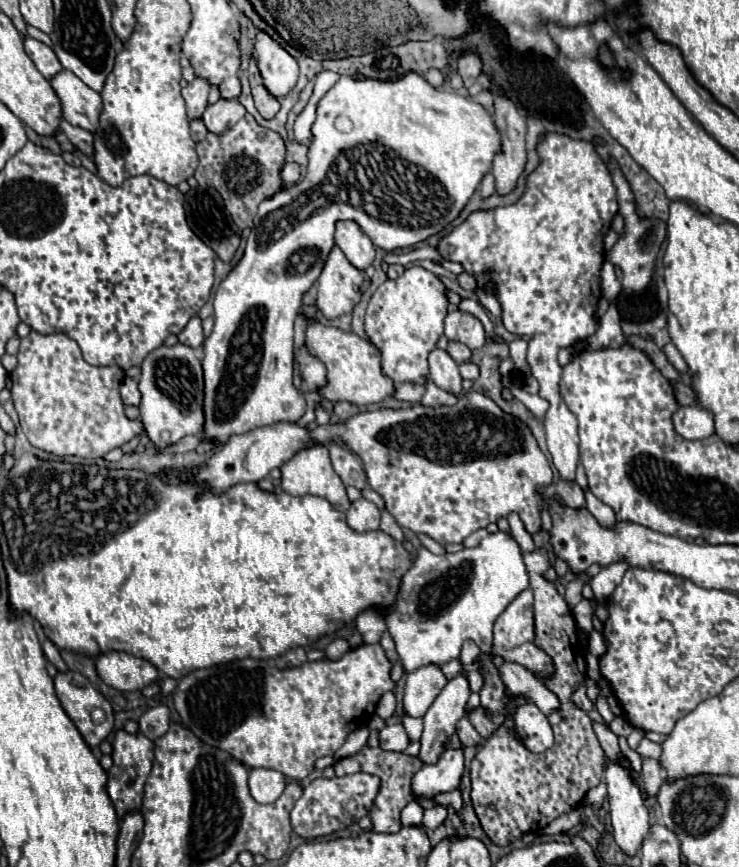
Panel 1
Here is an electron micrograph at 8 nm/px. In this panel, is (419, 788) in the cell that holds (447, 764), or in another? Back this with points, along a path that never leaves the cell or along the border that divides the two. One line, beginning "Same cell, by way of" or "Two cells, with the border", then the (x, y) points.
Same cell, by way of (441, 781)

